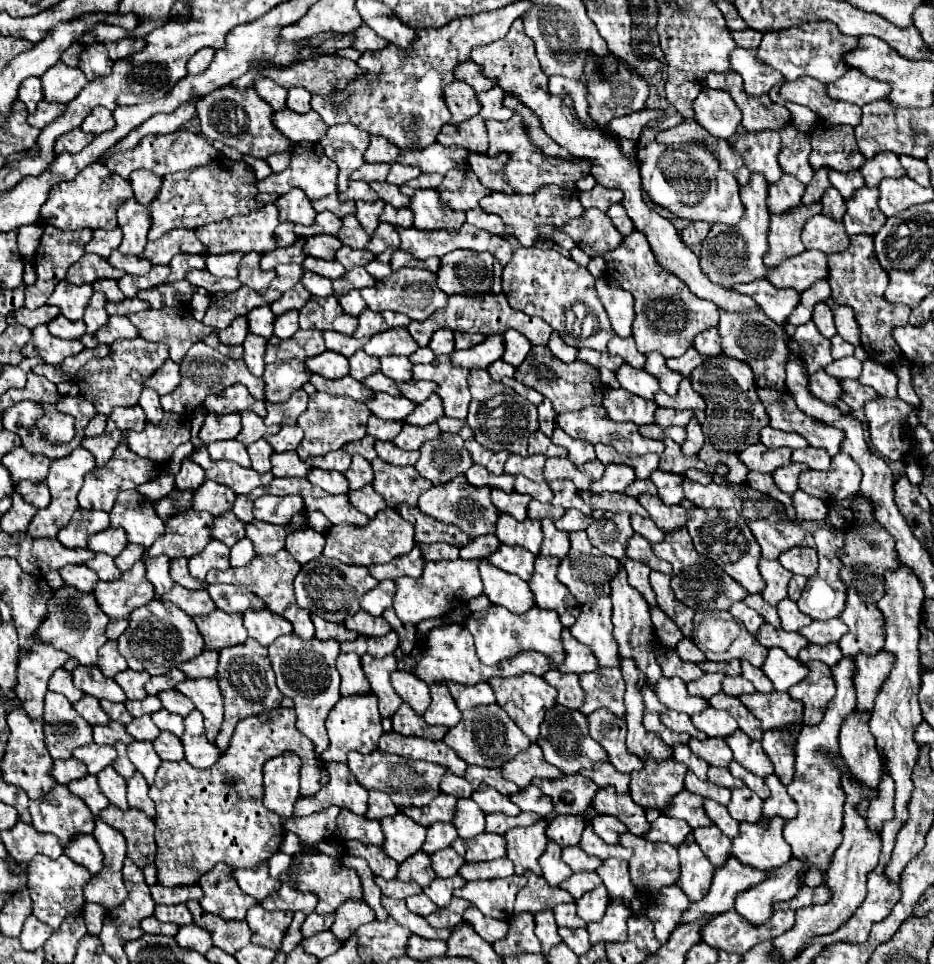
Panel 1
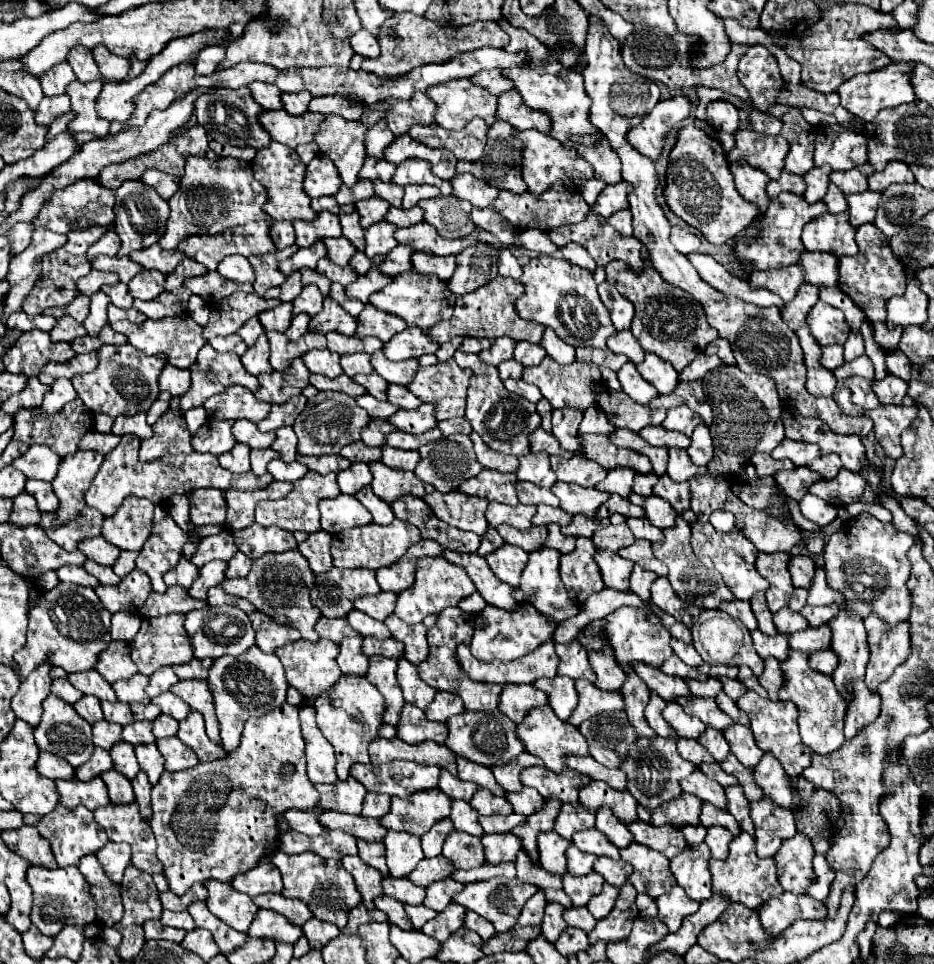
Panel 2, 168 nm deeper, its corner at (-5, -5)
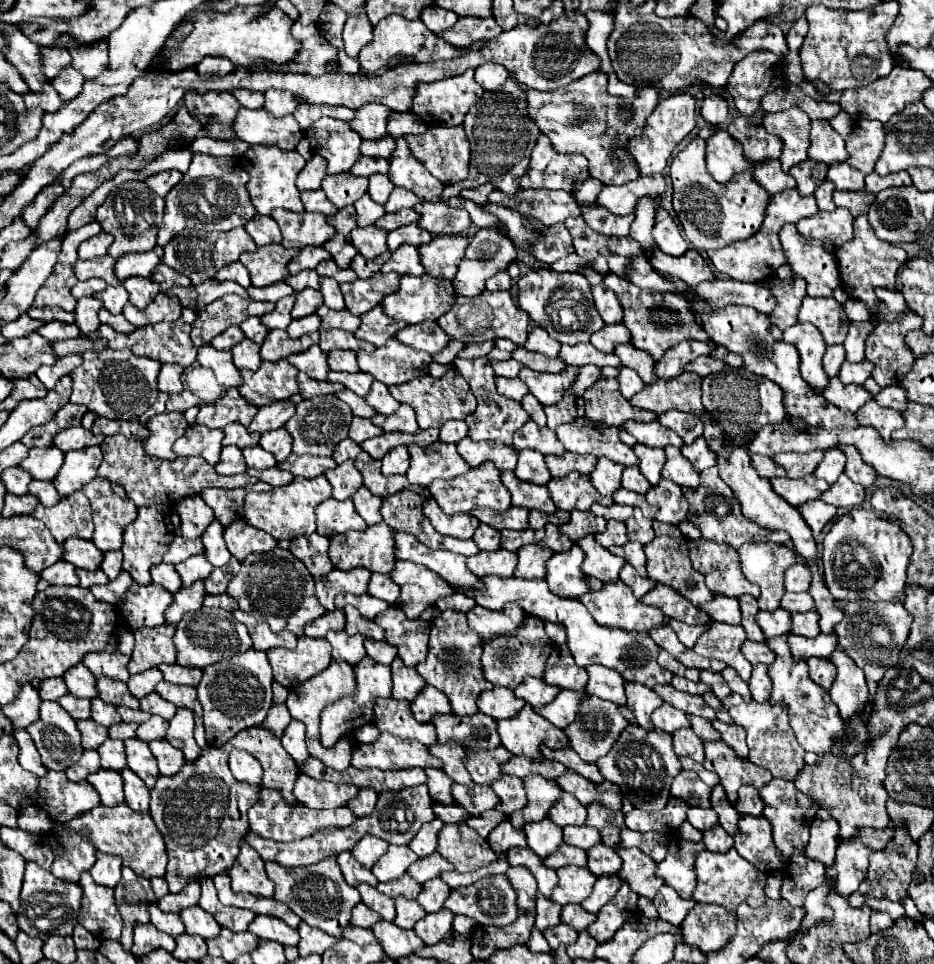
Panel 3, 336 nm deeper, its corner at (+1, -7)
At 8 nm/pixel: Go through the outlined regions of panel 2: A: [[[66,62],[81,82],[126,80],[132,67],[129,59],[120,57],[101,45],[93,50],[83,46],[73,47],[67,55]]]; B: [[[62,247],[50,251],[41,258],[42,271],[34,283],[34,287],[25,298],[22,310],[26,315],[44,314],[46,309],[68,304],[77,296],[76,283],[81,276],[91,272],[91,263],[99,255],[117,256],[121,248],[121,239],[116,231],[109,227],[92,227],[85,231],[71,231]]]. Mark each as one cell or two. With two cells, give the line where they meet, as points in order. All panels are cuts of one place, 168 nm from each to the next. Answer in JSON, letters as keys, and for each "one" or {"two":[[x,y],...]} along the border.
{"A":{"two":[[92,50],[92,56],[104,79]]},"B":{"two":[[110,228],[86,251],[86,258],[89,261]]}}

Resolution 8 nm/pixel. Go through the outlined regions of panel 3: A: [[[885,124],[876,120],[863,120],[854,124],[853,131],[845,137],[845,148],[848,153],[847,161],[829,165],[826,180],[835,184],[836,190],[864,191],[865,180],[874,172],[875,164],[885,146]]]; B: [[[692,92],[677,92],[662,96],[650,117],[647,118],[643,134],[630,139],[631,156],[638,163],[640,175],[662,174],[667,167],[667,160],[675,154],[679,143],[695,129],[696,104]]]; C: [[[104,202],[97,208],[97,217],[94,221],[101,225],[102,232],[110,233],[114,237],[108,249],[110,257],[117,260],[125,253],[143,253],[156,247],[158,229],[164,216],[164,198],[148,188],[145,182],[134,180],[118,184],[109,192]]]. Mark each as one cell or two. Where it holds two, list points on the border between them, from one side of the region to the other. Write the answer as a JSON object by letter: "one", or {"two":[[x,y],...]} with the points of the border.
{"A":"one","B":"one","C":"one"}

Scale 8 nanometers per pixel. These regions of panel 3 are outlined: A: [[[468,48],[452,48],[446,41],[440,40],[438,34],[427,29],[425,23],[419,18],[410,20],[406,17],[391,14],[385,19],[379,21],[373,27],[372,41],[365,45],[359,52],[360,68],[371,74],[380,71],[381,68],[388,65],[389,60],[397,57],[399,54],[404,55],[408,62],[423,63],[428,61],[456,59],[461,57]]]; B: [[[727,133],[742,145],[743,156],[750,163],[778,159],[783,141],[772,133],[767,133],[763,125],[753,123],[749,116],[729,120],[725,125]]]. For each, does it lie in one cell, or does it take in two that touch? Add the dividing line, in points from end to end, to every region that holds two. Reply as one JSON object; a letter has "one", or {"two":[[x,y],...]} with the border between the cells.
{"A":"one","B":"one"}

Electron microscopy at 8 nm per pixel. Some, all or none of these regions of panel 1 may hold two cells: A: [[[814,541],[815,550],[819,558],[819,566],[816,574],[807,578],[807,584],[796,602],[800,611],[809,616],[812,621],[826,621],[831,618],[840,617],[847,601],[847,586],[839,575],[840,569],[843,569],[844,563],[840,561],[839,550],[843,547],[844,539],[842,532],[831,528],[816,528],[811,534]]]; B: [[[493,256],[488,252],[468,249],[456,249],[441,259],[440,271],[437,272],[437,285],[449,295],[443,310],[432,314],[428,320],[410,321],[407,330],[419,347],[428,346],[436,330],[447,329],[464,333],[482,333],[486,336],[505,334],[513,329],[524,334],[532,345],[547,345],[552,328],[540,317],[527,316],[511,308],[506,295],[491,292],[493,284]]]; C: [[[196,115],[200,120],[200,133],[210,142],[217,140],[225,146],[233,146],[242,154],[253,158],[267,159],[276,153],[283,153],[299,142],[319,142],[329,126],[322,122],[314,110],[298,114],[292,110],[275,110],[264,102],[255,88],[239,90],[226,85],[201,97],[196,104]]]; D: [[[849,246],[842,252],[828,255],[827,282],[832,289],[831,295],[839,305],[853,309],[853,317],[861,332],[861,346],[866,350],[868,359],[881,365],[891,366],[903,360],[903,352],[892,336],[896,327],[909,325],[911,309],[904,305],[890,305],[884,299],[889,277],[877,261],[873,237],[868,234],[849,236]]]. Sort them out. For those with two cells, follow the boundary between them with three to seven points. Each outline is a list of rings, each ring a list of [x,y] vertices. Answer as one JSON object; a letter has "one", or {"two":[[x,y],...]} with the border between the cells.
{"A":"one","B":{"two":[[490,291],[484,292],[477,297],[465,293],[449,295]]},"C":{"two":[[273,111],[271,113],[273,125],[293,144]]},"D":"one"}

